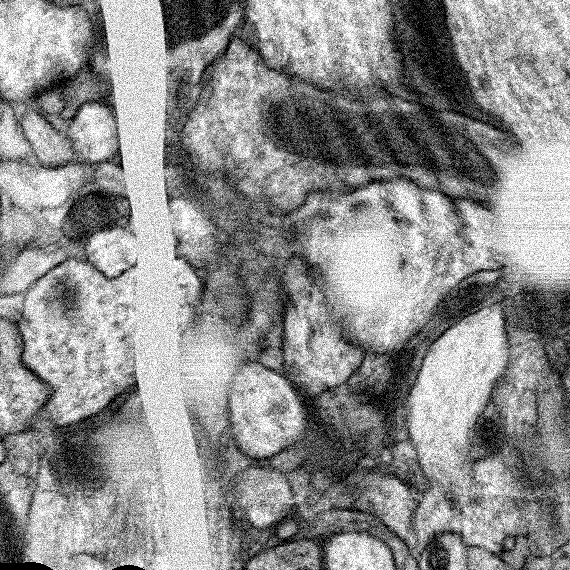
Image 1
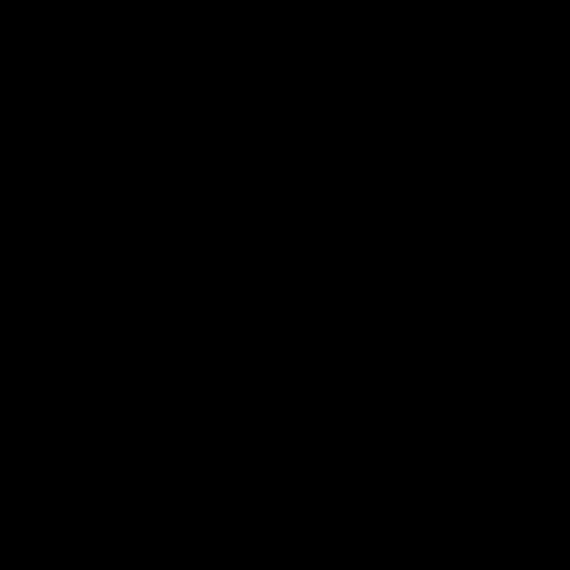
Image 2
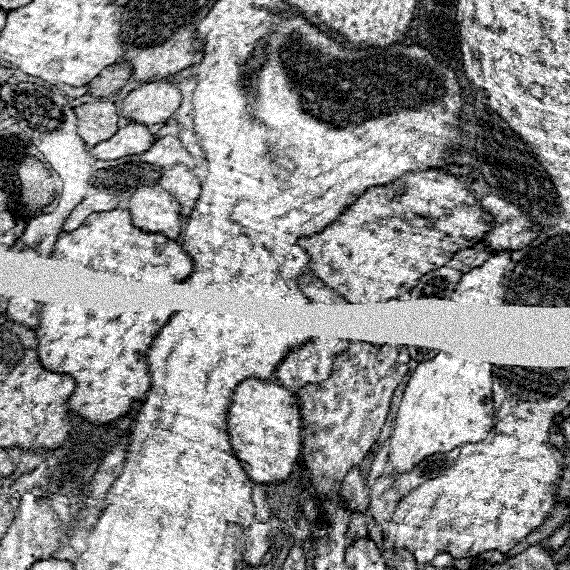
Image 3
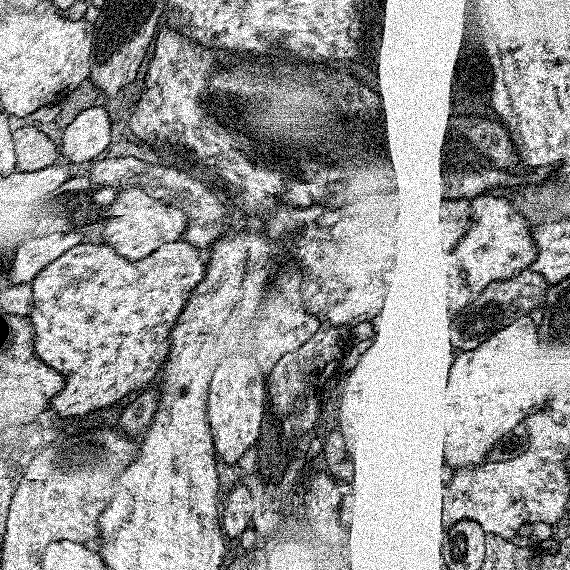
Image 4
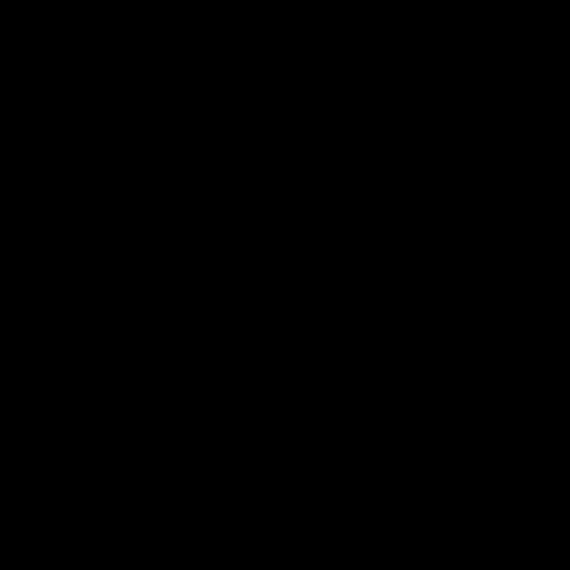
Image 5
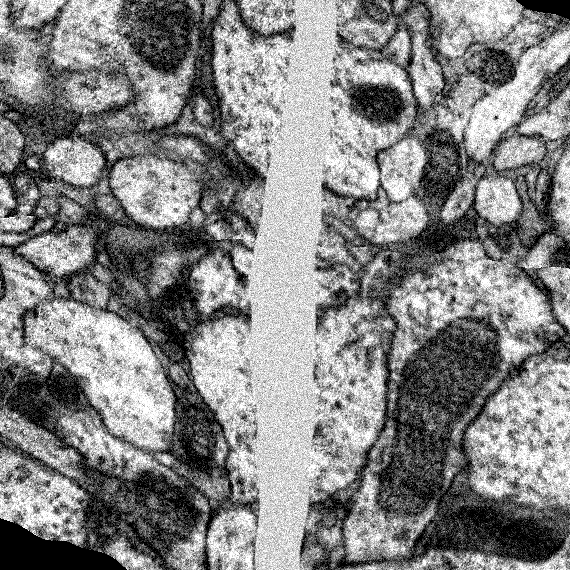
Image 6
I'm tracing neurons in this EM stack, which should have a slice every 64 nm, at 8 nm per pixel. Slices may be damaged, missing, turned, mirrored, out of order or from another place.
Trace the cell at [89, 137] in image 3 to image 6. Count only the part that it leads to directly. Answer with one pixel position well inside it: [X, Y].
[511, 154]

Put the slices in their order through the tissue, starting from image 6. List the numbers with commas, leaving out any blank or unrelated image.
6, 1, 4, 3

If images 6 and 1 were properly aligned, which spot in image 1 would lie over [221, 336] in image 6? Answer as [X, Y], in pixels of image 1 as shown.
[373, 325]

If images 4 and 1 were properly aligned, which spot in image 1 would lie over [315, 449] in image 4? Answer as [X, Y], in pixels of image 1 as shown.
[386, 459]

